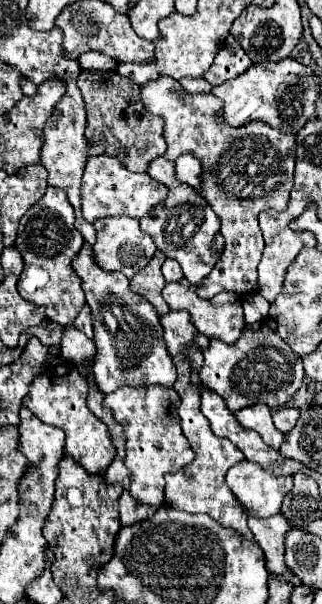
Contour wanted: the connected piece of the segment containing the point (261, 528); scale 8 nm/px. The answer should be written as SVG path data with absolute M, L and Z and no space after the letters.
M278 513L268 519L250 517L248 527L250 527L256 543L264 549L266 571L270 575L276 575L280 581L286 581L290 585L300 585L298 577L292 575L292 571L288 571L288 567L284 565L284 551L286 551L284 537L286 537L286 531L290 529L284 515Z

